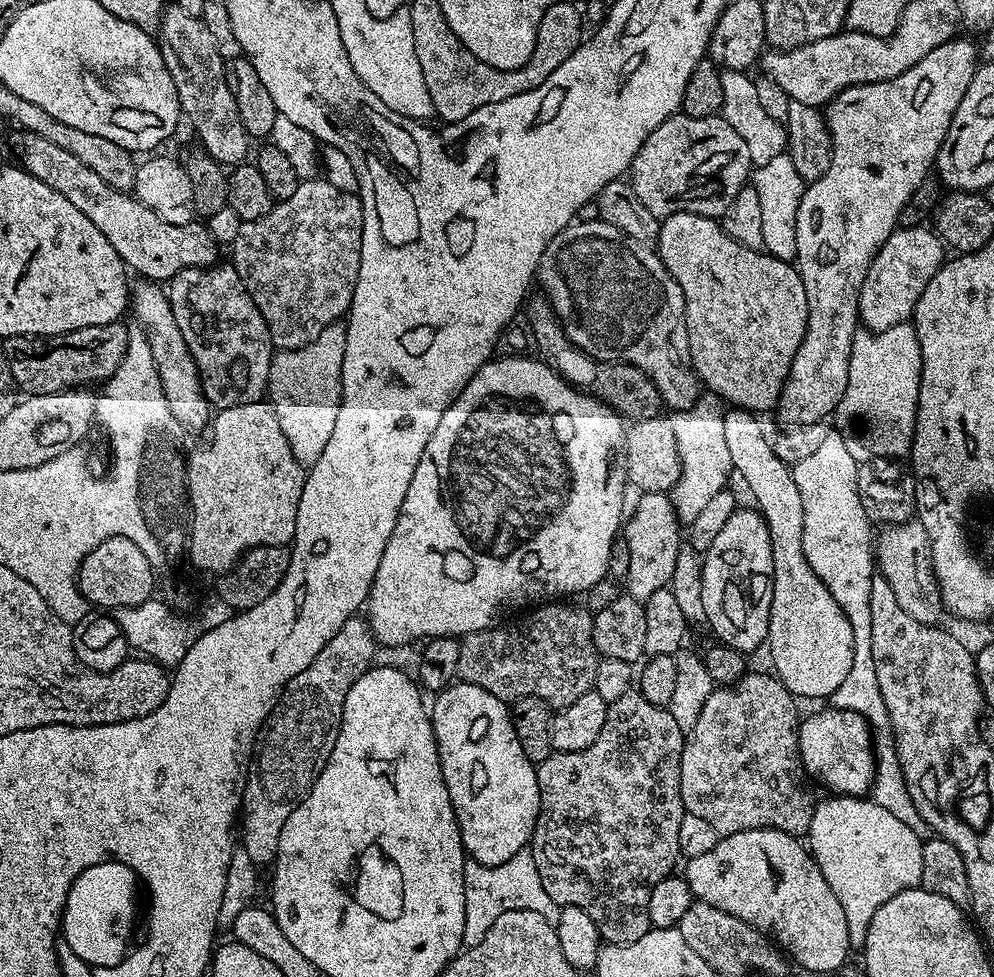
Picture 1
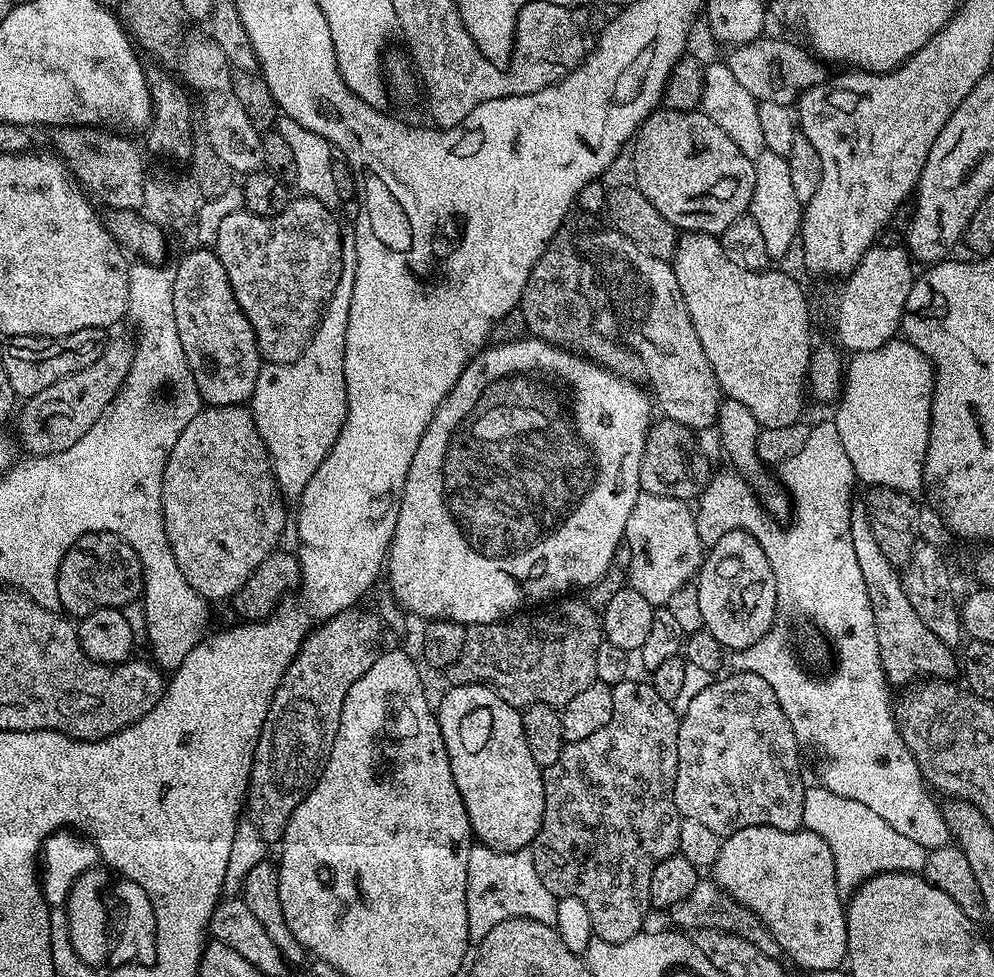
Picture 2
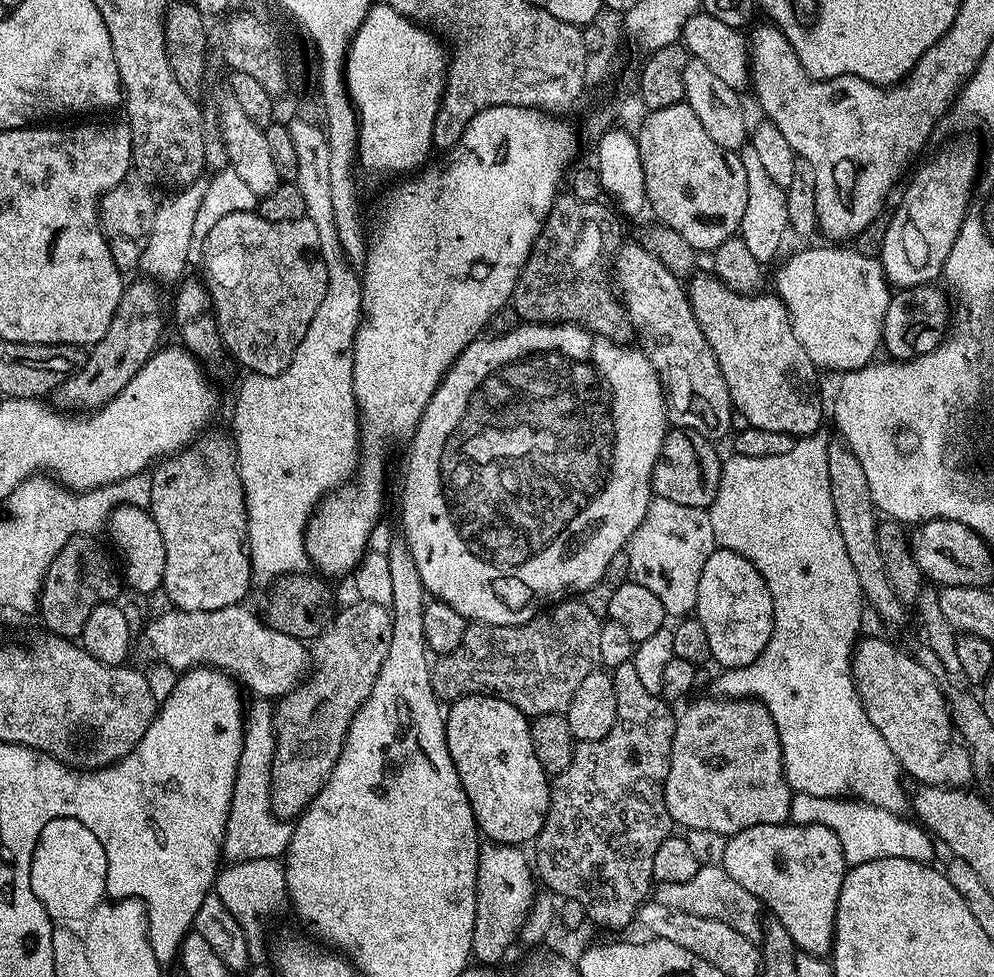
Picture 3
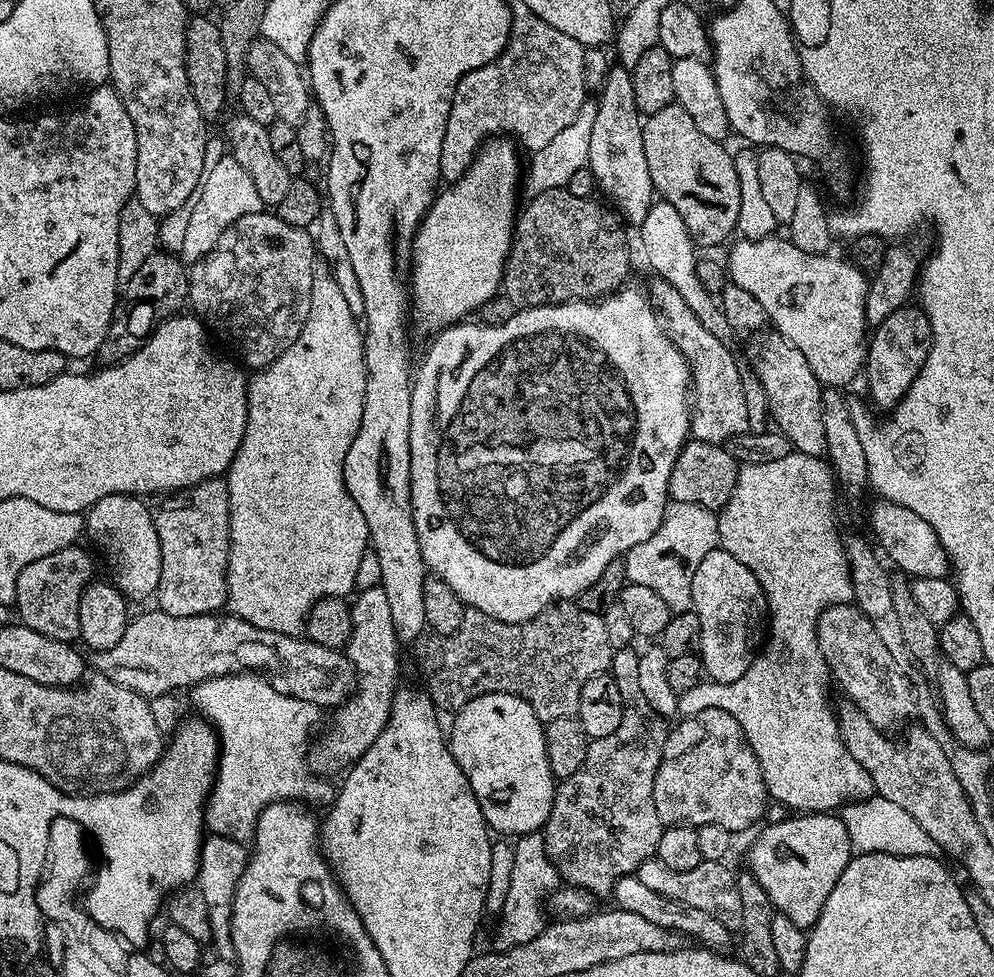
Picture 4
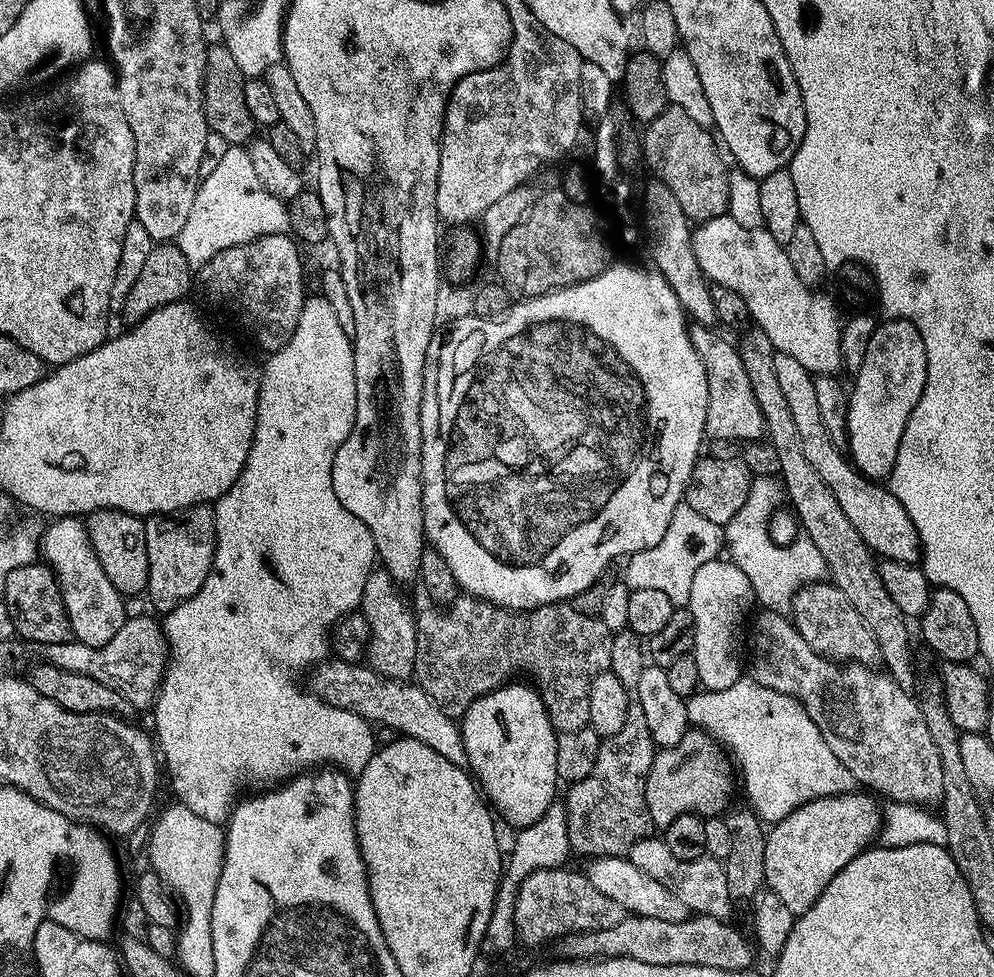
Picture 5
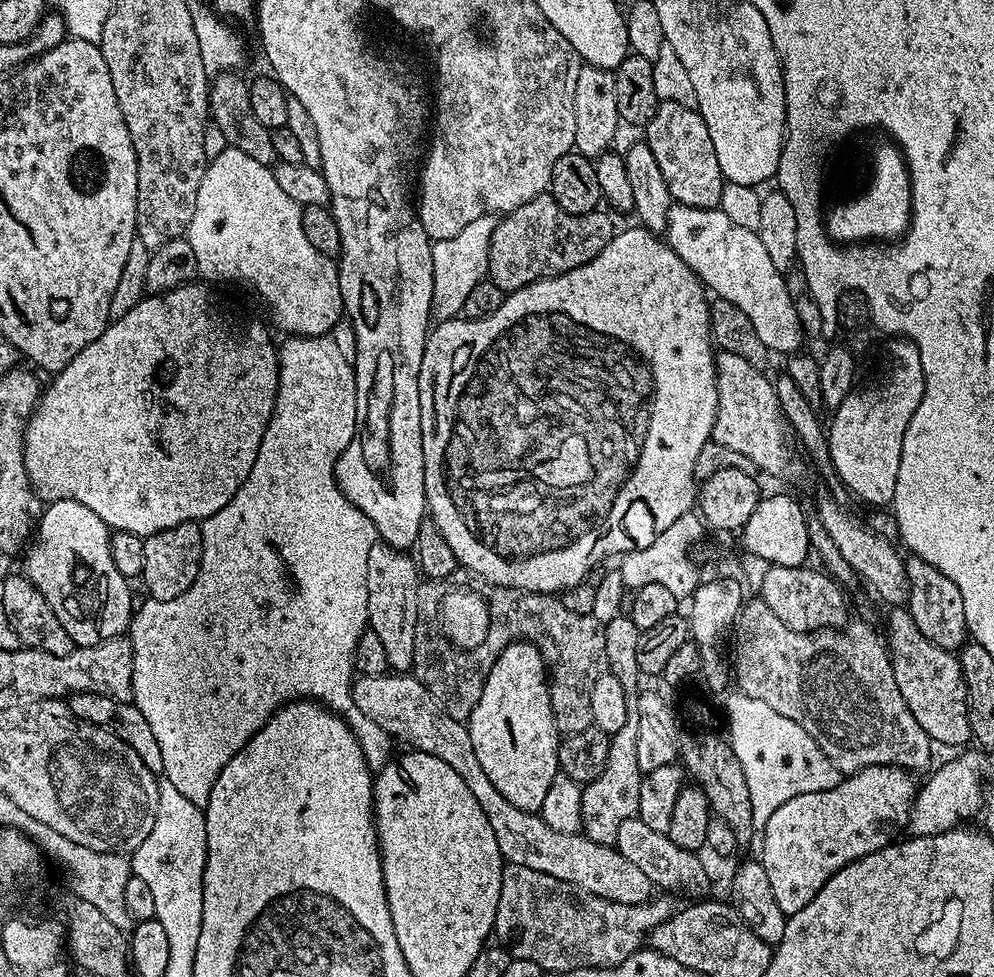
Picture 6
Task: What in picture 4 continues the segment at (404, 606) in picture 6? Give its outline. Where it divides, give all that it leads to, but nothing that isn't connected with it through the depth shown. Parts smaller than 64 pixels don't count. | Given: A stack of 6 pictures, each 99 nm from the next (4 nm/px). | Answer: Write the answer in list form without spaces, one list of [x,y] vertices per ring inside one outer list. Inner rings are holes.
[[[368,588],[350,604],[352,610],[352,633],[348,639],[346,655],[354,666],[358,681],[356,691],[347,702],[331,713],[332,729],[328,736],[315,741],[310,760],[324,772],[340,772],[352,767],[366,750],[374,744],[374,738],[382,732],[392,712],[392,697],[396,695],[400,676],[400,651],[402,645],[394,630],[394,618],[384,589]]]

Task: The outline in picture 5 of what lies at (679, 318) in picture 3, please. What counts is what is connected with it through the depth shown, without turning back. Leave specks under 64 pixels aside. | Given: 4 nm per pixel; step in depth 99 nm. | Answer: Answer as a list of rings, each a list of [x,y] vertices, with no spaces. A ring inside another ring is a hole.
[[[693,323],[688,329],[690,342],[702,358],[708,383],[708,409],[706,410],[705,433],[716,440],[759,440],[765,435],[764,415],[754,398],[750,378],[746,375],[746,366],[740,357],[739,347],[728,340],[723,340],[711,327]]]

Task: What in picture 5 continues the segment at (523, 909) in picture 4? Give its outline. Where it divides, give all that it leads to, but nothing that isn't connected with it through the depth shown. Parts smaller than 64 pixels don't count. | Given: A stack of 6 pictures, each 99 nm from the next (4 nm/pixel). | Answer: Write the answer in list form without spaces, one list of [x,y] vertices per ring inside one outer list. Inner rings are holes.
[[[554,802],[529,828],[521,828],[515,833],[516,841],[512,844],[512,853],[507,853],[506,867],[502,872],[500,889],[496,892],[494,910],[490,914],[490,922],[486,926],[484,943],[482,945],[483,955],[500,956],[508,952],[512,947],[517,947],[518,937],[516,935],[516,923],[514,922],[514,902],[516,892],[520,884],[530,874],[547,868],[563,868],[569,863],[568,856],[572,852],[570,838],[568,837],[568,815],[563,803]]]

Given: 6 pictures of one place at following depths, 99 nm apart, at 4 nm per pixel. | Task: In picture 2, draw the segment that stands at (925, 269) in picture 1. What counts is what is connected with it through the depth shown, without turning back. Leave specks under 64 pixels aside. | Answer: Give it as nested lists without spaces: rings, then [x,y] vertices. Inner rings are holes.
[[[873,246],[865,252],[856,269],[848,273],[836,296],[836,340],[841,349],[852,352],[876,352],[897,335],[904,316],[906,298],[912,289],[914,260],[903,247]]]

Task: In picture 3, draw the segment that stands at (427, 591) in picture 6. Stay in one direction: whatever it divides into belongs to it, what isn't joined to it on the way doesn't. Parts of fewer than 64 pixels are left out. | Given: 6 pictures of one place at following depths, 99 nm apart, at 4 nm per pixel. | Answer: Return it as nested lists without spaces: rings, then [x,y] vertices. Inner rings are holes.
[[[580,598],[561,599],[555,606],[541,611],[524,624],[498,626],[469,623],[466,634],[462,634],[462,642],[458,642],[458,650],[450,650],[450,654],[439,657],[431,665],[432,689],[436,699],[455,702],[464,696],[496,696],[499,700],[510,702],[529,718],[555,712],[567,713],[570,698],[574,698],[574,690],[578,690],[586,674],[597,671],[600,664],[598,638],[601,623],[598,613],[590,610],[590,606],[586,606]]]

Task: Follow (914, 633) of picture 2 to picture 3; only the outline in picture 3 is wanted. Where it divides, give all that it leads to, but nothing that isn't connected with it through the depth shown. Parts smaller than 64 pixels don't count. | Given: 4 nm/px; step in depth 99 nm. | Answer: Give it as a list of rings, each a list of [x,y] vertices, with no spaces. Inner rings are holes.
[[[832,438],[828,441],[828,465],[834,514],[838,514],[838,530],[842,530],[842,543],[846,545],[846,554],[850,554],[854,574],[858,574],[858,586],[864,591],[867,607],[871,611],[873,608],[890,627],[896,628],[904,620],[906,606],[886,578],[886,566],[878,550],[878,509],[870,494],[870,482],[866,482],[862,462],[858,462],[854,450],[843,438]]]

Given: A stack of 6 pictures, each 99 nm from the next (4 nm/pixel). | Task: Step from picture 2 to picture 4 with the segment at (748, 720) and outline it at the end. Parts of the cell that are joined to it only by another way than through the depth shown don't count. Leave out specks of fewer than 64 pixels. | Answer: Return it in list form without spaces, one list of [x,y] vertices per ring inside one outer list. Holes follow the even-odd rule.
[[[713,708],[685,716],[679,722],[681,724],[668,733],[658,774],[654,778],[654,810],[658,810],[660,821],[666,826],[687,824],[695,829],[722,826],[722,830],[733,834],[744,832],[747,828],[755,829],[765,819],[770,797],[762,778],[760,763],[748,745],[742,726],[738,726],[738,722],[734,722],[734,718],[730,718],[730,714],[724,710]]]

